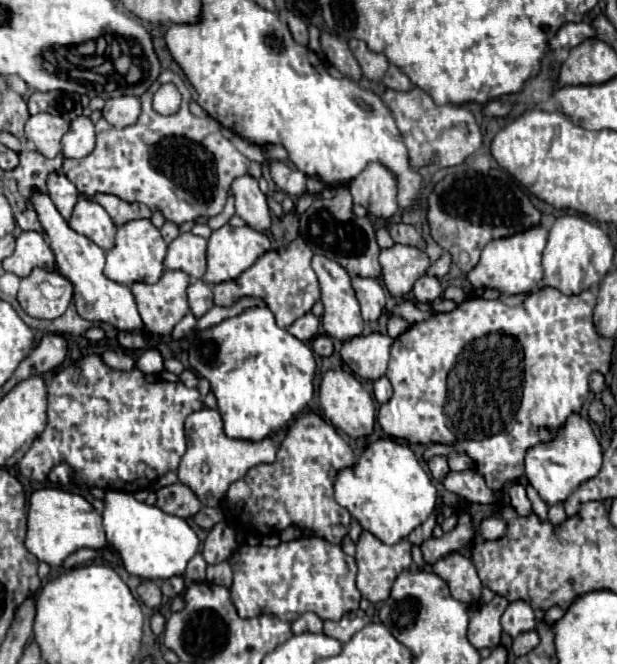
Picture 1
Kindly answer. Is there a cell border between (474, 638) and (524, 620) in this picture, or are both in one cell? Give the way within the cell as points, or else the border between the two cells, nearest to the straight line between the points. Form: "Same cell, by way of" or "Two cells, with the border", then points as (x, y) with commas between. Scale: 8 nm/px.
Two cells, with the border (504, 632), (501, 626), (501, 616), (505, 613), (505, 610), (507, 609), (507, 606), (509, 606), (510, 603)

